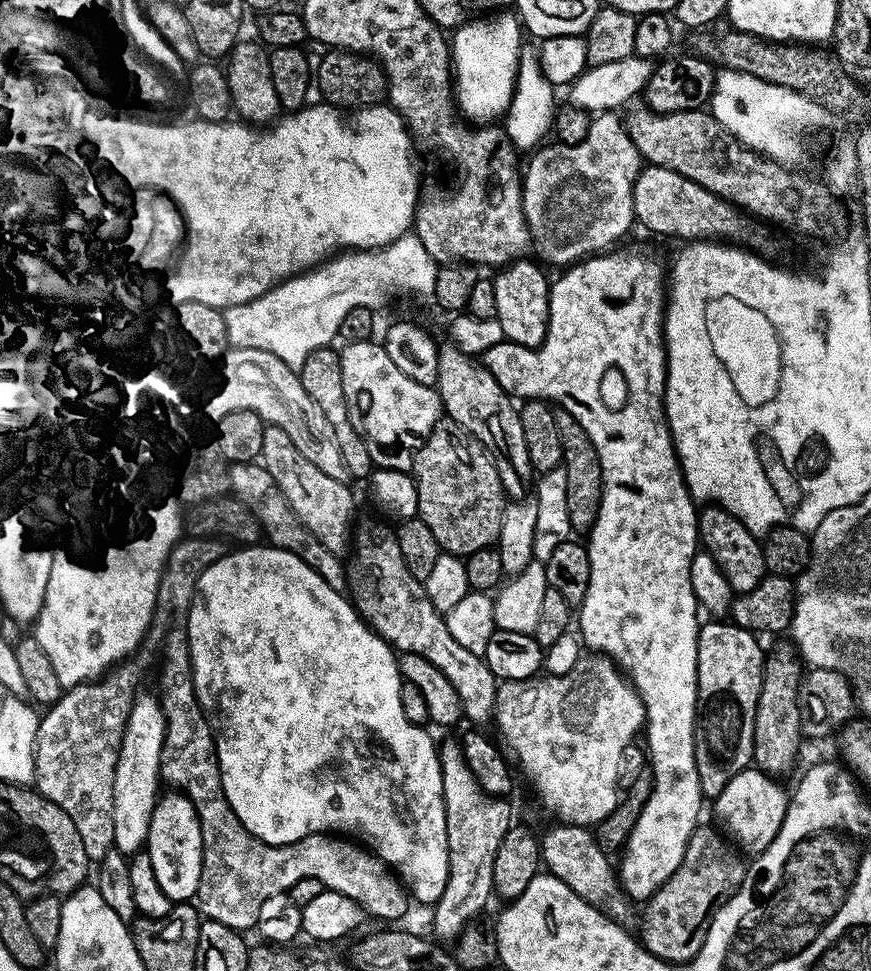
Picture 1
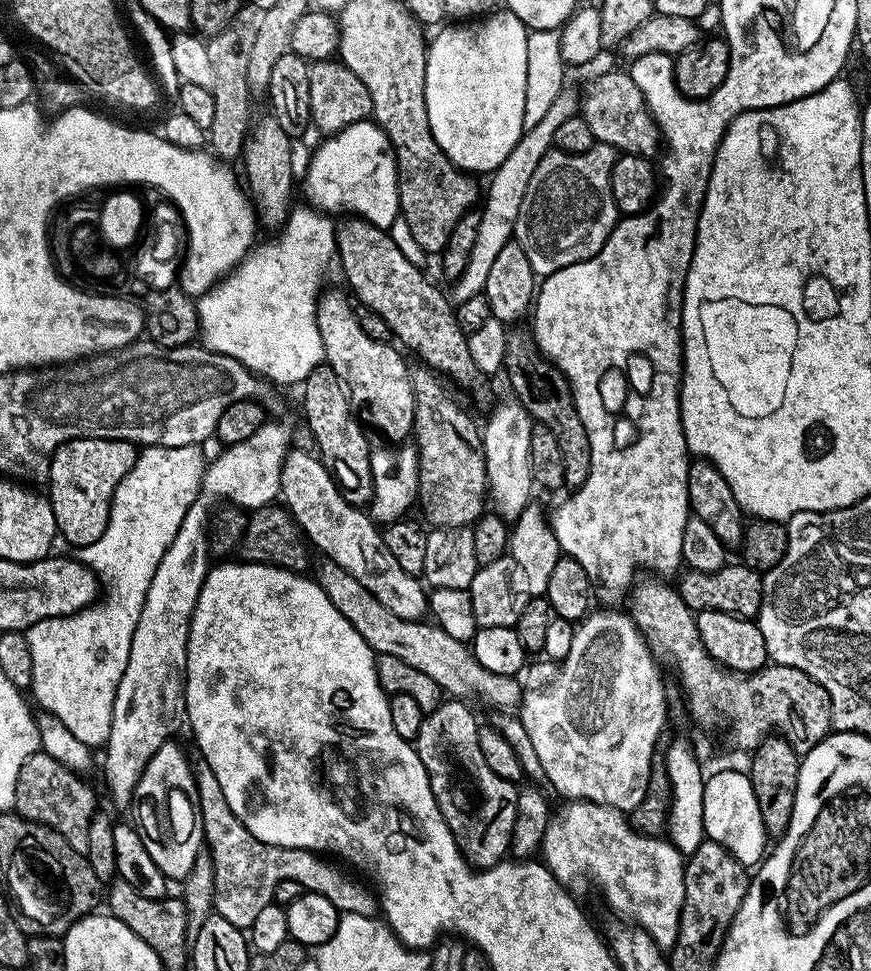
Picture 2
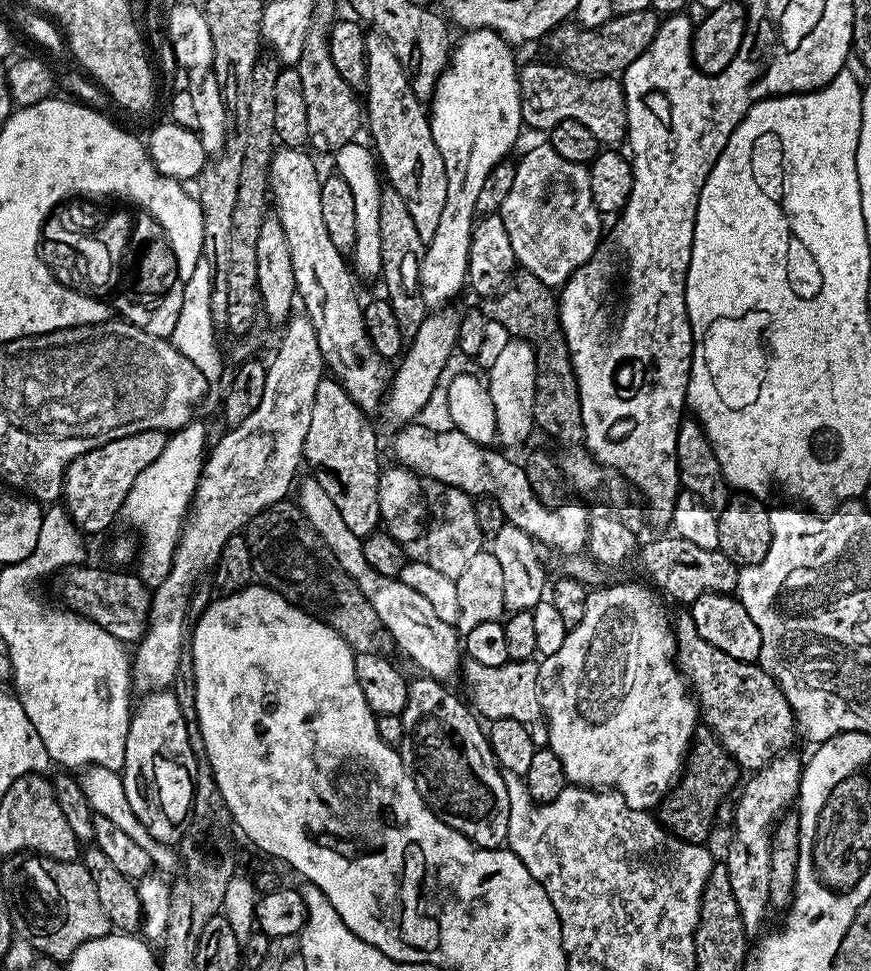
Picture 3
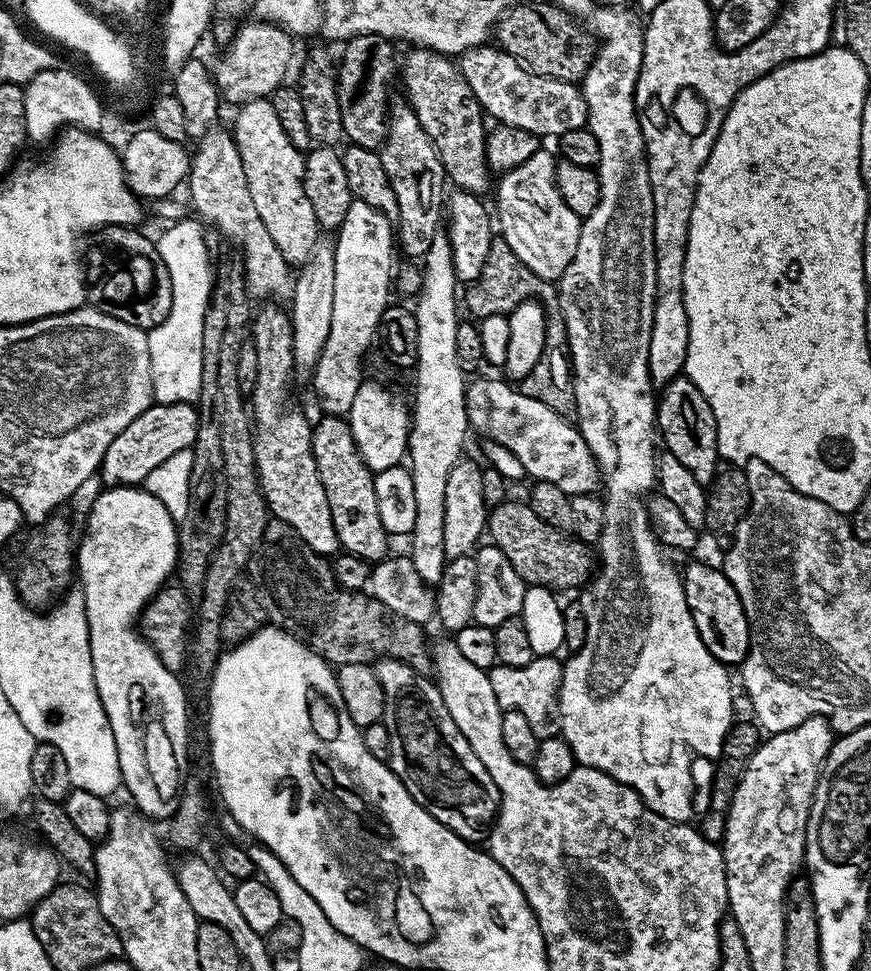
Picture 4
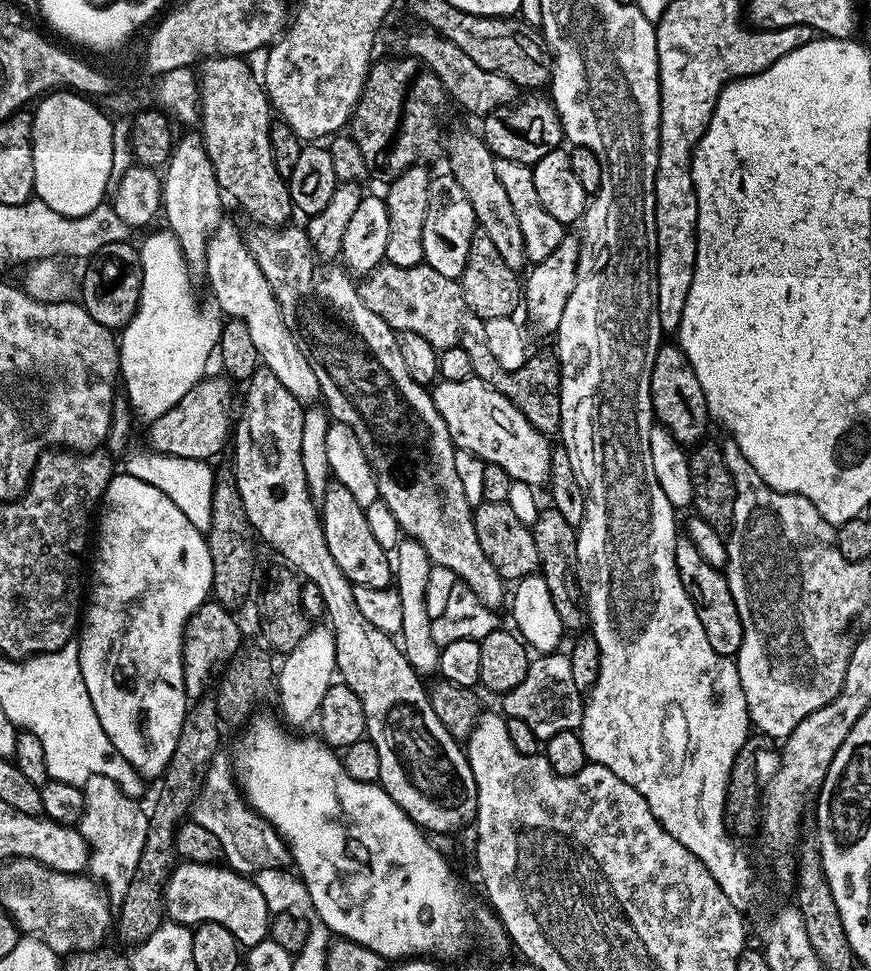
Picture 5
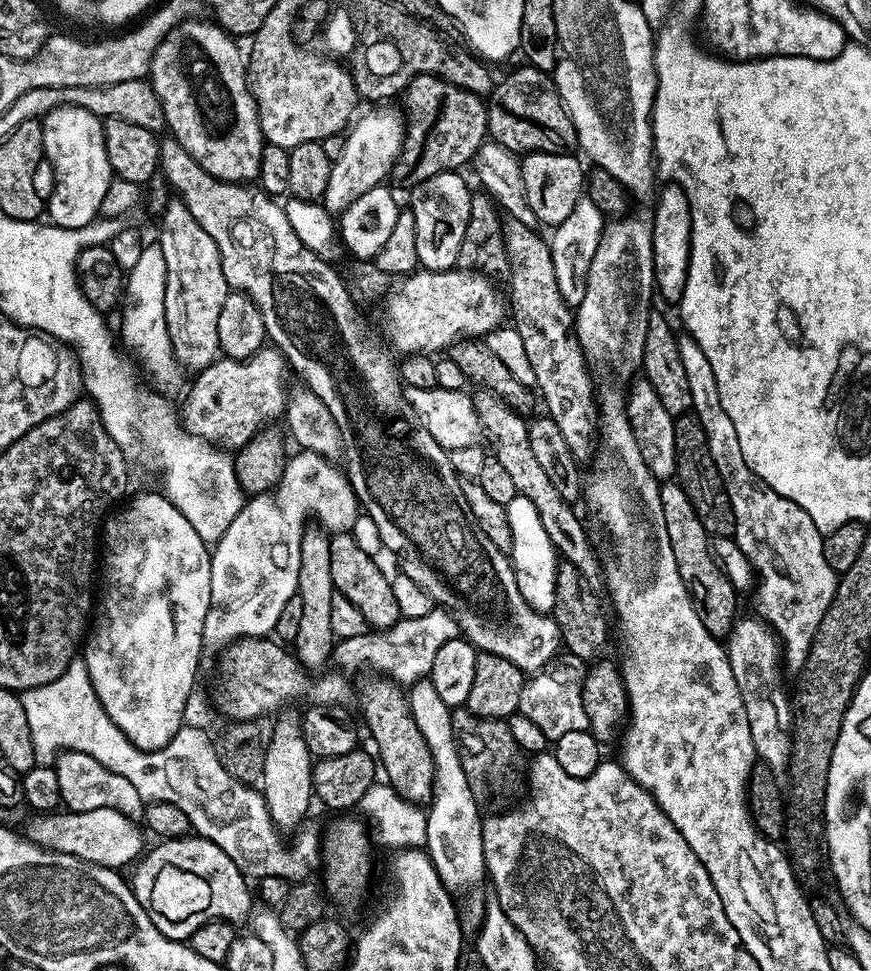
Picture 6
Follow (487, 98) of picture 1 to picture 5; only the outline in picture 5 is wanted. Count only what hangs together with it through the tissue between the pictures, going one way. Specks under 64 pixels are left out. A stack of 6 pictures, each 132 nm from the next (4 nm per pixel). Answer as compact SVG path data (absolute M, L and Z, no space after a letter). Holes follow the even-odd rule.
M401 539L400 544L394 549L394 589L401 596L402 602L402 626L399 635L404 638L402 647L405 658L413 670L421 674L432 671L435 673L440 667L441 645L434 642L432 617L426 608L426 582L430 578L433 566L431 558L417 540Z

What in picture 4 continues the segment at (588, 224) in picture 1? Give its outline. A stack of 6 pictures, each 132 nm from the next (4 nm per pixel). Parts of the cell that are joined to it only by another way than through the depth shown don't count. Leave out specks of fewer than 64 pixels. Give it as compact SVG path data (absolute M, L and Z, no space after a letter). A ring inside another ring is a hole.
M547 150L538 151L526 158L522 166L503 173L499 177L500 189L496 192L494 212L498 217L499 235L506 242L506 246L510 246L510 250L514 250L514 254L518 254L518 258L522 258L522 262L526 262L526 266L530 266L530 270L538 274L538 278L556 282L566 270L566 266L570 266L578 250L582 217L574 214L570 206L566 206L558 190L558 160L553 156Z

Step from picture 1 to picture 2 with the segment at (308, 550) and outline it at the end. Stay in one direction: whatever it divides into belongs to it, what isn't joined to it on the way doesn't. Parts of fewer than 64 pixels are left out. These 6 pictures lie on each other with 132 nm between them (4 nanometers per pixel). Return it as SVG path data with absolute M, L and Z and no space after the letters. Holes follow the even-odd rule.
M327 558L319 562L320 569L314 576L326 590L326 598L330 598L338 614L342 614L342 618L346 618L346 622L350 622L350 626L354 626L354 630L358 630L358 634L366 638L373 652L402 658L402 662L414 666L414 670L422 670L422 674L434 678L434 682L438 682L438 686L449 697L484 696L485 702L496 708L492 710L499 710L504 714L519 709L522 684L517 677L490 674L490 670L486 670L474 658L467 643L456 641L435 623L398 618L398 614L386 610L386 606L382 606L382 602L378 602L378 598L374 598L374 594L370 594L370 590L366 590L362 582L358 582L358 578L346 574L342 566Z

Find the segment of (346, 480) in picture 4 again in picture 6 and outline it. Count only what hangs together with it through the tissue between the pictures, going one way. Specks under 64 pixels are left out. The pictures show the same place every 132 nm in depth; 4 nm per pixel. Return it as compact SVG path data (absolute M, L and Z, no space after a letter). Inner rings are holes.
M351 531L334 532L330 536L330 578L337 592L341 592L362 614L369 629L392 628L402 619L398 602L394 602L394 590L389 573L379 568L377 557L366 554L353 538Z

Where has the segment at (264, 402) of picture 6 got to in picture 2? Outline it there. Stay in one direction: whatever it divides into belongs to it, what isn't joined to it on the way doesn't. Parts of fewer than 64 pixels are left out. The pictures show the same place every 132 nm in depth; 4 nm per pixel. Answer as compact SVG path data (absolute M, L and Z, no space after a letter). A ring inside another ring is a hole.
M78 438L56 449L50 462L46 495L54 510L59 539L73 544L76 550L90 546L102 538L110 518L110 506L118 482L130 474L138 455L137 445L128 440L110 438Z

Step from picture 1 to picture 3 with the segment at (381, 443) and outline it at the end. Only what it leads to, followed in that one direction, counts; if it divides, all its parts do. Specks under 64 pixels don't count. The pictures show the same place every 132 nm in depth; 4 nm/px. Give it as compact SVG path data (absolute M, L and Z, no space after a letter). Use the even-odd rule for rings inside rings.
M281 147L272 153L272 175L270 177L270 200L274 205L274 214L282 222L282 230L286 230L286 243L290 245L290 262L294 262L294 282L296 283L296 295L299 303L304 303L302 308L303 315L307 316L308 321L314 326L314 334L318 334L318 350L322 350L322 358L325 365L330 369L331 375L339 380L344 388L350 394L350 398L361 410L366 414L372 414L376 407L382 404L382 389L386 384L386 376L384 380L385 361L380 359L379 354L372 351L372 345L368 343L368 335L364 329L364 310L362 300L356 297L356 292L352 289L352 280L354 281L354 272L350 267L349 261L346 259L345 253L338 250L338 246L334 246L334 242L330 242L330 234L326 234L326 222L322 222L322 194L320 193L321 173L316 173L316 164L311 160L313 157L307 151L299 148Z

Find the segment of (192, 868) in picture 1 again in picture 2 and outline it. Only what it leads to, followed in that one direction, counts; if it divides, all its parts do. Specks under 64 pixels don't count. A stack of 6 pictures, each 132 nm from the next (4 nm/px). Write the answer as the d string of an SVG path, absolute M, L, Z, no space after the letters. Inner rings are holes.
M169 742L157 750L146 762L142 778L138 778L136 793L132 796L136 808L138 831L150 858L169 881L182 882L190 874L195 859L204 844L204 823L200 821L200 806L196 798L196 774L188 765L182 749Z

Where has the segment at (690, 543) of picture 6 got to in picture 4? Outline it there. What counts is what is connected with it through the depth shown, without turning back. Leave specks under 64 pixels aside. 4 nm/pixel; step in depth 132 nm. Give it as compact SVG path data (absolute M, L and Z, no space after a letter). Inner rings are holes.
M692 564L688 569L683 569L682 579L686 606L690 606L694 626L706 650L710 650L710 654L714 654L714 658L718 658L725 666L743 664L750 646L750 630L746 610L742 610L742 598L738 598L738 590L734 590L719 567L707 568L704 564Z

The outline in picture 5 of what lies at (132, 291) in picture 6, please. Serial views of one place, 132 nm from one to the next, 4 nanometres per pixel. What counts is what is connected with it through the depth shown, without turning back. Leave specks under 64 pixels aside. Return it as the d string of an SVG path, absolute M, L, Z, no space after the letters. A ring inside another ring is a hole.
M167 228L152 233L142 244L138 259L142 266L142 294L139 309L134 318L121 331L118 343L120 345L120 371L124 392L130 402L133 413L144 422L157 420L162 414L172 409L193 389L193 386L205 377L210 356L215 353L223 328L223 317L216 300L205 299L200 312L190 278L191 271L185 262L180 242Z

